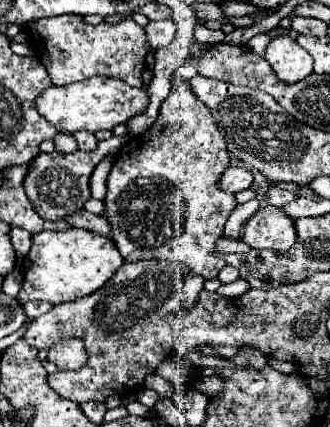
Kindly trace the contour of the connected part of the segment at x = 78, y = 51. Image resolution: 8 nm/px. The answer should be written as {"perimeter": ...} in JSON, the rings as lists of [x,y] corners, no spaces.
{"perimeter":[[[52,16],[28,22],[26,32],[32,36],[34,50],[54,84],[78,82],[80,74],[86,74],[86,79],[95,75],[111,76],[142,90],[150,86],[154,50],[146,40],[144,28],[130,16],[118,24],[100,22],[96,26],[86,24],[82,16]]]}

